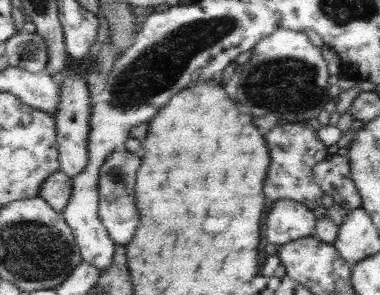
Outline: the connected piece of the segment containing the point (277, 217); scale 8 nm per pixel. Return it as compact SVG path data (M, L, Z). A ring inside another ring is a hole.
M286 198L275 201L267 217L266 239L277 247L313 236L318 221L307 205Z

